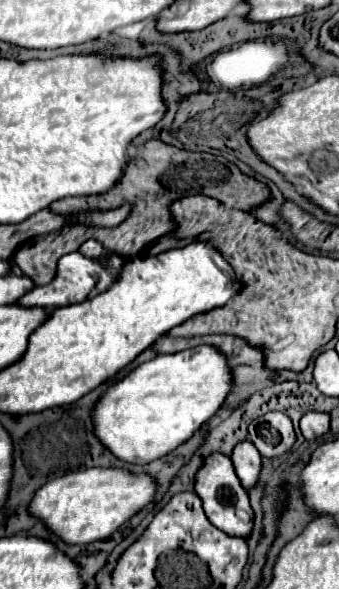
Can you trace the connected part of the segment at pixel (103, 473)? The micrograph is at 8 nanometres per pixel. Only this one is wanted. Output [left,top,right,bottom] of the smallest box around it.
[29,467,159,543]

